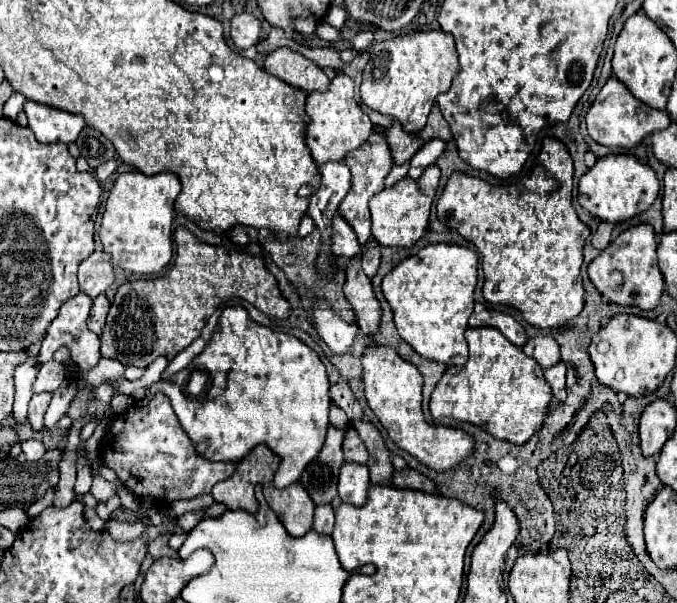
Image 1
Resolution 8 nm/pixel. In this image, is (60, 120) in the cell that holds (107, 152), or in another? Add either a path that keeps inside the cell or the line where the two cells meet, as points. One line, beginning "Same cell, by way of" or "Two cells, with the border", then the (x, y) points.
Two cells, with the border (75, 143), (77, 141), (77, 138), (80, 136), (81, 130), (83, 130), (83, 128), (86, 125)

